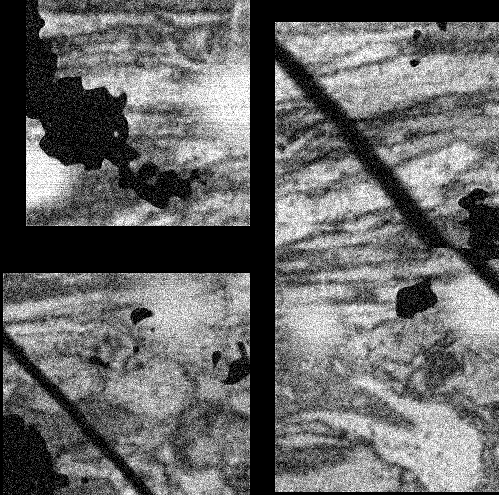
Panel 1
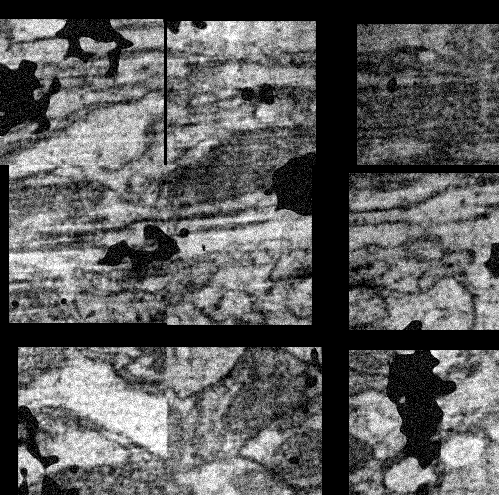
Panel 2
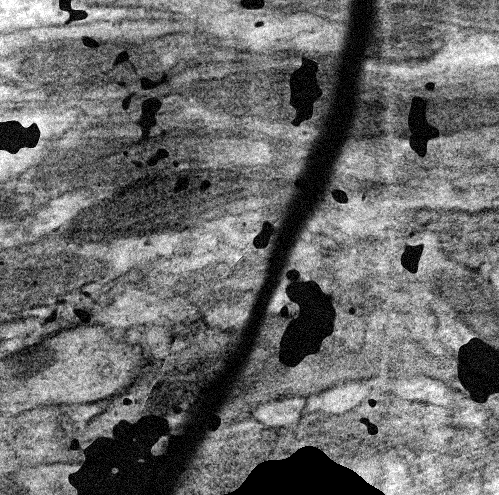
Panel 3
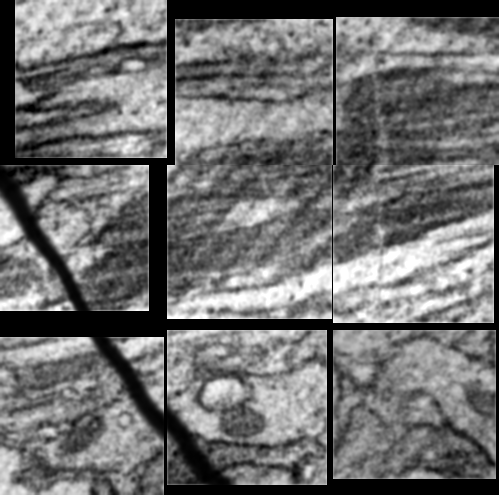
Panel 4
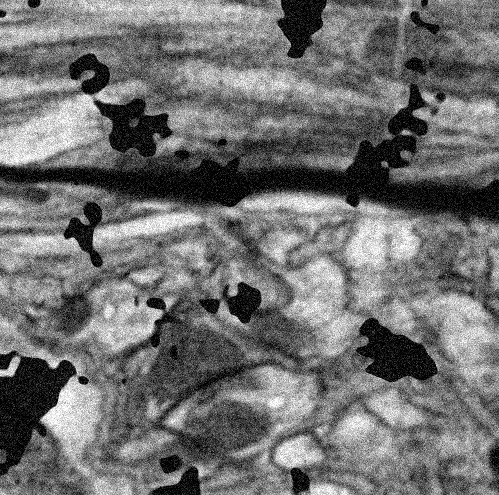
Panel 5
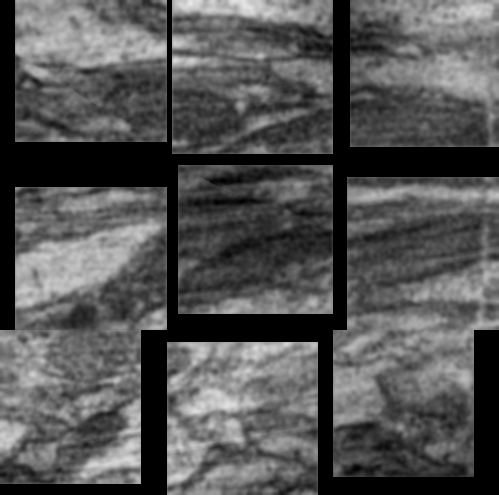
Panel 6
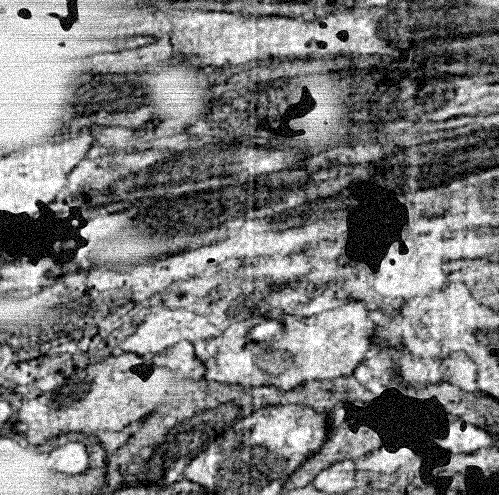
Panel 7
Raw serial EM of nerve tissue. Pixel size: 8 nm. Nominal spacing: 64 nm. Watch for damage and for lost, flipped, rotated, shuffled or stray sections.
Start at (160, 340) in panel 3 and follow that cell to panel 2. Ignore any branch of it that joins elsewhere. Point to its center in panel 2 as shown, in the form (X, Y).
(239, 305)

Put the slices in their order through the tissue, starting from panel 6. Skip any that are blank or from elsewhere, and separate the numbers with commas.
6, 3, 7, 4, 2, 5, 1

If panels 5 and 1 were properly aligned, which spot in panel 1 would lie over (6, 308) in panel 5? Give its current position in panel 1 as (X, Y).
(365, 368)

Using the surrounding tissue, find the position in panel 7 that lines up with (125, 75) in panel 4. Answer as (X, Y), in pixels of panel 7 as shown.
(142, 15)

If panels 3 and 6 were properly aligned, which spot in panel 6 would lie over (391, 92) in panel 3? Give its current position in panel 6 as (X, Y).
(487, 216)

